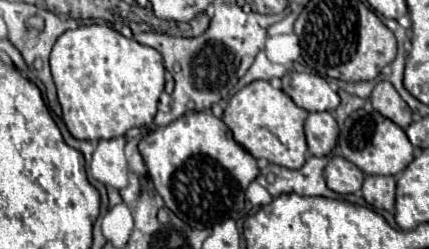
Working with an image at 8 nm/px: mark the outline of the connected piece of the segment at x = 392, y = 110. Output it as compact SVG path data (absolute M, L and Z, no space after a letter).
M379 81L371 93L373 109L379 111L383 117L397 123L401 129L407 129L413 121L413 111L409 105L399 97L395 87L389 81Z

